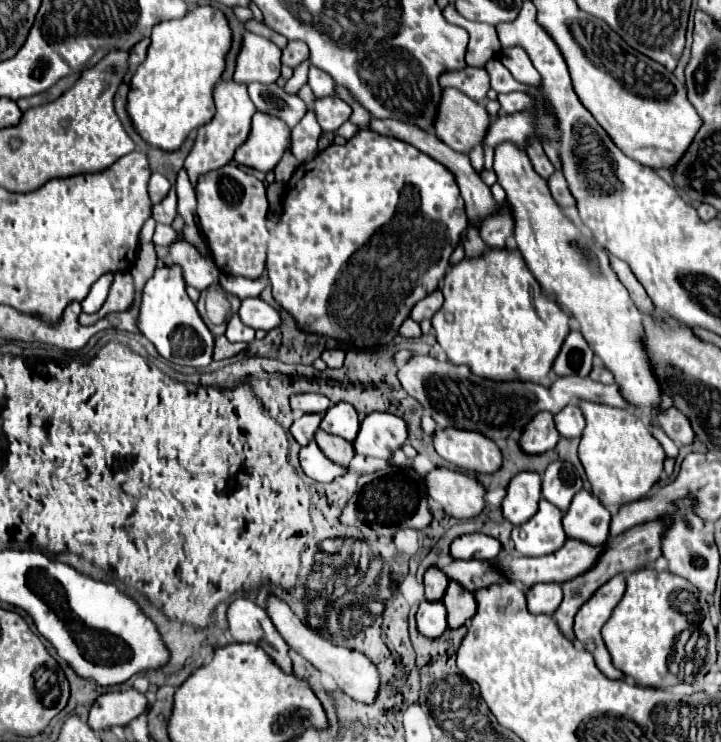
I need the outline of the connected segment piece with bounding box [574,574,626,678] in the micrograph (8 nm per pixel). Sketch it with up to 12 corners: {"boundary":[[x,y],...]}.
{"boundary":[[616,574],[590,596],[574,620],[576,638],[608,678],[612,666],[600,630],[626,590]]}

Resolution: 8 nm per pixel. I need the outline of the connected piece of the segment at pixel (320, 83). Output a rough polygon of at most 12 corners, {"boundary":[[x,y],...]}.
{"boundary":[[310,66],[308,86],[318,98],[336,96],[336,82]]}

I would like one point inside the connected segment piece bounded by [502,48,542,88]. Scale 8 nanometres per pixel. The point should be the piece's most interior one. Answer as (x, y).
(516, 60)

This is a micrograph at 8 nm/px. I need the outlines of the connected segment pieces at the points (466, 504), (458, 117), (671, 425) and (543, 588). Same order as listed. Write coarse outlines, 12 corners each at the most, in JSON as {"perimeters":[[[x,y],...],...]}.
{"perimeters":[[[454,468],[426,474],[444,512],[468,520],[484,510],[486,488]],[[444,88],[436,136],[468,154],[490,126],[484,106]],[[674,406],[660,416],[660,426],[676,444],[694,440],[688,416]],[[560,584],[526,590],[532,614],[554,614],[562,600]]]}

